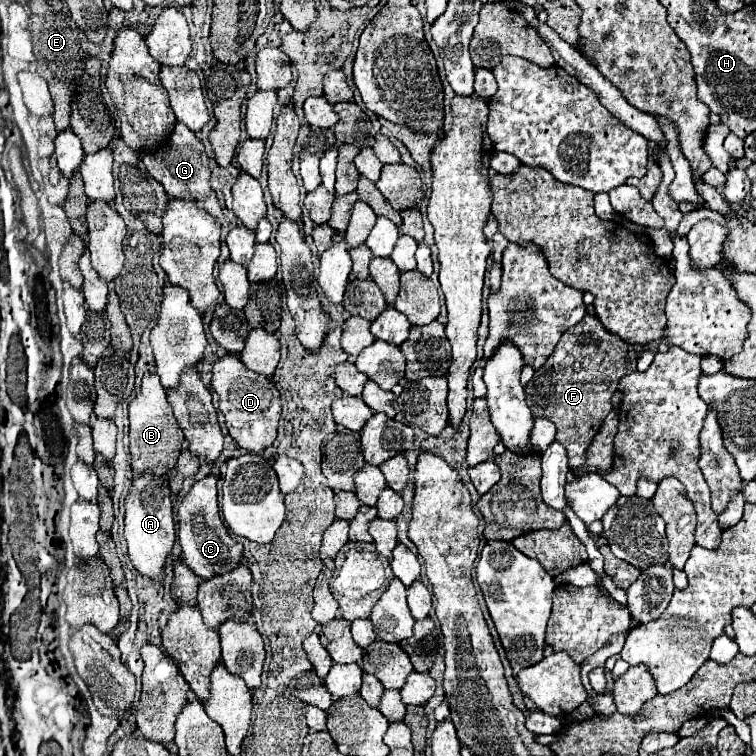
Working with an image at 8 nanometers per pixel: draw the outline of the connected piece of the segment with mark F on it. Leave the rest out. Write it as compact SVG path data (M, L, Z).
M585 315L581 323L573 325L561 335L553 355L535 371L533 379L525 385L525 399L533 417L545 417L557 427L557 437L569 455L569 465L579 467L585 463L585 449L601 427L603 419L613 411L613 395L617 381L637 369L635 345L617 339L607 331L595 315Z

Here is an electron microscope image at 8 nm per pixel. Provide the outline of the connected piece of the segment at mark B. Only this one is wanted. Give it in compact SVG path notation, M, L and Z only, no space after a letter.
M145 373L139 395L129 403L129 439L133 475L143 475L145 471L151 475L165 475L175 467L183 449L183 431L175 421L175 415L167 403L167 393L155 373Z

